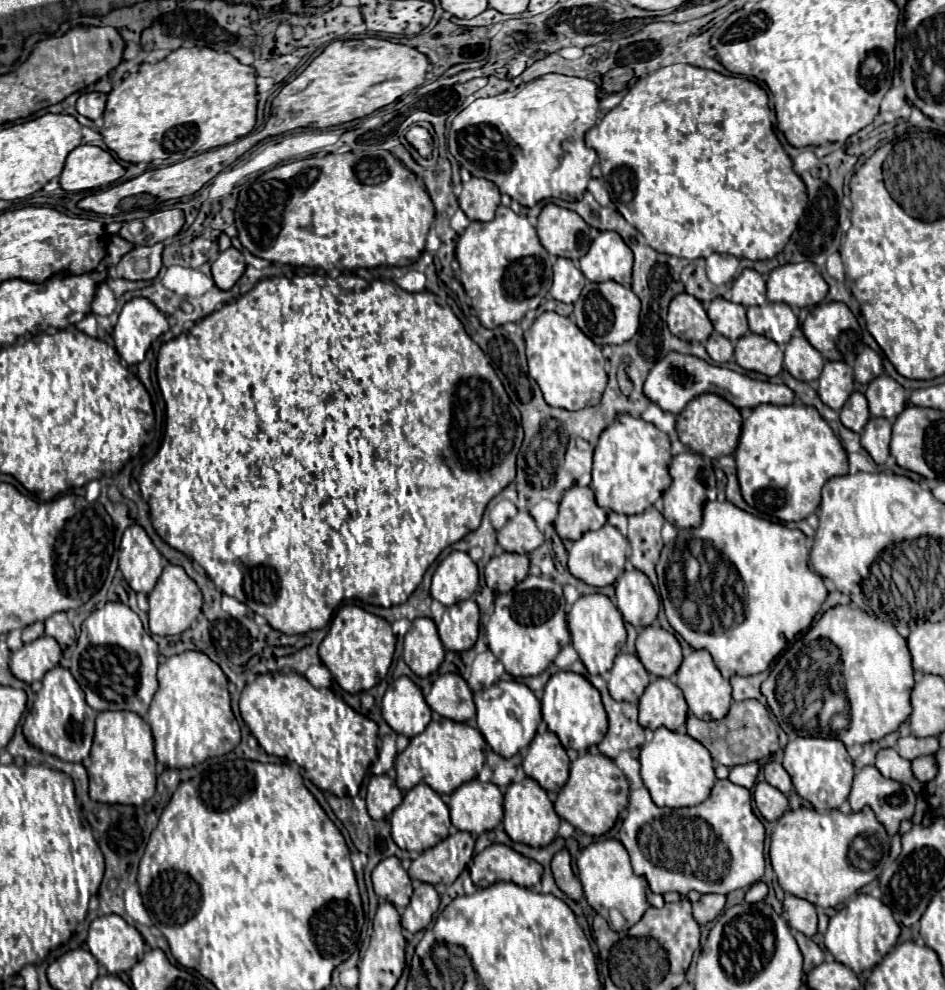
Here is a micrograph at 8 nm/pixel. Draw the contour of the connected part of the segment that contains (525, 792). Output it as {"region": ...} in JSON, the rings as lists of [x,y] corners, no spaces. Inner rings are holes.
{"region":[[[526,777],[518,783],[508,785],[506,795],[504,795],[504,821],[502,823],[512,841],[524,843],[530,847],[546,847],[558,835],[560,817],[554,811],[554,803],[548,799],[546,791],[534,779]]]}

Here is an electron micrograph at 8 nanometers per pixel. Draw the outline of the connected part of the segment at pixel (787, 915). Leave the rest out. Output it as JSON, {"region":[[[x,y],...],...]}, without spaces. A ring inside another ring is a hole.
{"region":[[[794,895],[784,897],[784,911],[782,917],[788,921],[790,929],[804,933],[806,937],[814,937],[818,931],[818,917],[816,907],[804,899],[798,899]]]}

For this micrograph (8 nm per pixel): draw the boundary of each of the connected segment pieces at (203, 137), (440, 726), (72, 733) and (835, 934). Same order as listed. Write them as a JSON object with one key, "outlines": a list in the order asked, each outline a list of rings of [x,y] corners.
{"outlines":[[[[208,47],[176,49],[160,63],[142,63],[138,73],[128,75],[120,87],[108,93],[104,125],[100,135],[106,147],[128,163],[152,163],[156,159],[184,161],[204,151],[234,143],[248,135],[256,123],[256,71],[242,65],[230,53],[218,53]]],[[[432,719],[424,733],[410,739],[410,745],[398,753],[396,757],[396,781],[402,791],[414,789],[420,783],[436,789],[440,795],[450,795],[462,783],[468,783],[478,777],[480,769],[484,767],[484,749],[486,741],[482,733],[466,723],[456,723],[452,719]]],[[[64,667],[48,671],[42,679],[42,689],[36,693],[36,701],[24,721],[24,737],[30,745],[38,747],[44,753],[60,757],[62,761],[82,763],[90,757],[92,737],[94,737],[96,711],[86,703],[84,691]]],[[[856,895],[854,899],[846,901],[846,905],[830,919],[828,931],[824,935],[826,949],[834,955],[834,959],[854,973],[870,971],[878,965],[884,955],[892,949],[900,935],[900,927],[892,917],[892,911],[872,895]]]]}

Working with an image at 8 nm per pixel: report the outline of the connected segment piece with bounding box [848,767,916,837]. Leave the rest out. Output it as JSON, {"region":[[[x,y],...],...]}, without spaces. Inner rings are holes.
{"region":[[[864,767],[856,773],[854,783],[852,783],[852,791],[850,791],[850,797],[848,797],[852,811],[860,811],[860,809],[864,809],[864,805],[868,805],[876,813],[876,819],[884,825],[884,829],[888,829],[890,837],[898,833],[900,823],[904,819],[914,817],[914,801],[916,801],[914,791],[908,785],[898,783],[894,779],[886,779],[876,767]]]}

